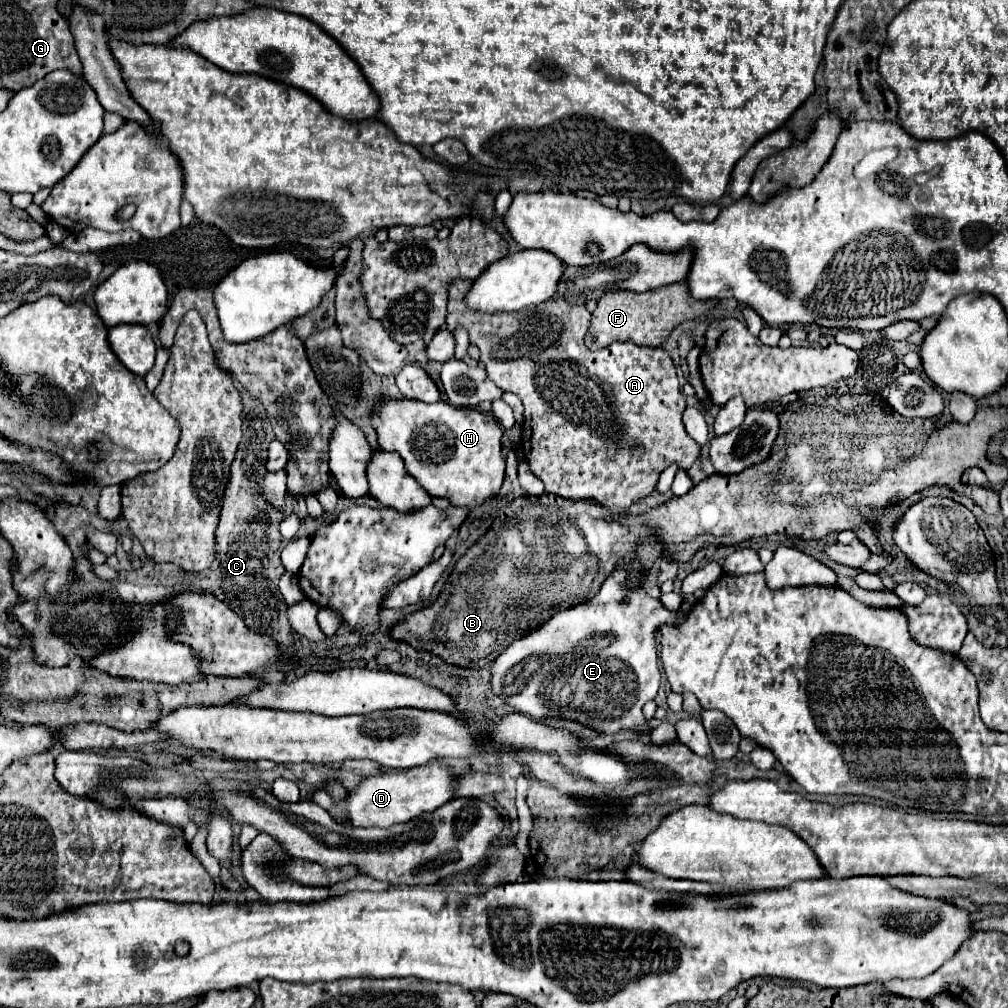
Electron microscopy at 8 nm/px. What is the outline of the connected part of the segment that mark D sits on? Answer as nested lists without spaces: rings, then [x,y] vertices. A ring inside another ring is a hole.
[[[435,758],[429,764],[415,766],[409,770],[385,770],[381,774],[371,774],[367,778],[361,778],[359,784],[353,790],[345,790],[345,796],[341,800],[335,800],[327,788],[319,788],[313,794],[313,800],[325,808],[335,822],[349,822],[355,828],[389,828],[393,824],[409,822],[425,812],[437,810],[445,802],[455,798],[455,792],[459,788],[459,774],[453,770],[453,766],[447,760]]]

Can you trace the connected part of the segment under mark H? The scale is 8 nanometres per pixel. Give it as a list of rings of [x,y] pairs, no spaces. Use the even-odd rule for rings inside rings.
[[[381,398],[371,410],[379,450],[397,452],[407,472],[431,494],[447,498],[455,506],[473,510],[499,492],[505,476],[501,454],[503,430],[493,414],[473,408],[455,408],[443,400],[425,404],[419,400]]]

